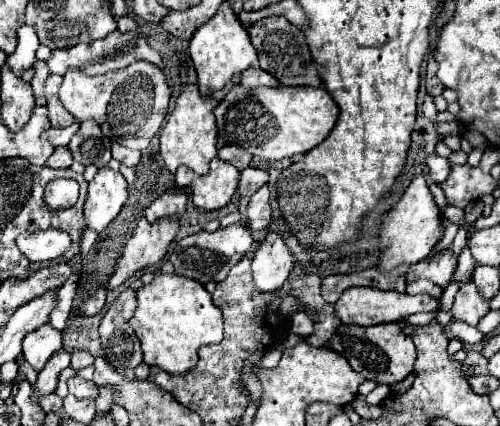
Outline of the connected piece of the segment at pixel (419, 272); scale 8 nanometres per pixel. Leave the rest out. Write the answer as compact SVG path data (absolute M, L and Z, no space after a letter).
M443 250L443 252L435 254L431 260L411 266L409 272L407 272L407 282L415 282L419 278L427 278L427 280L431 280L437 286L447 288L451 278L453 278L455 268L457 268L455 254L451 250Z

